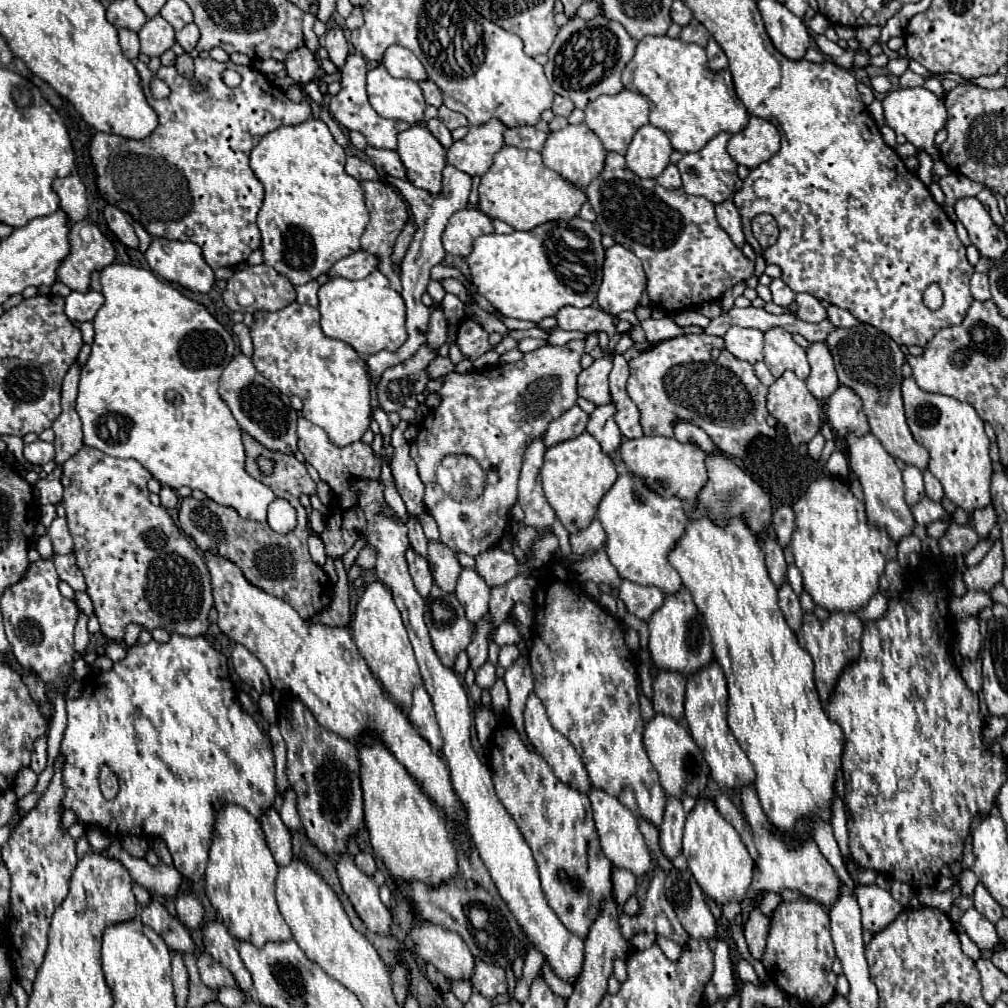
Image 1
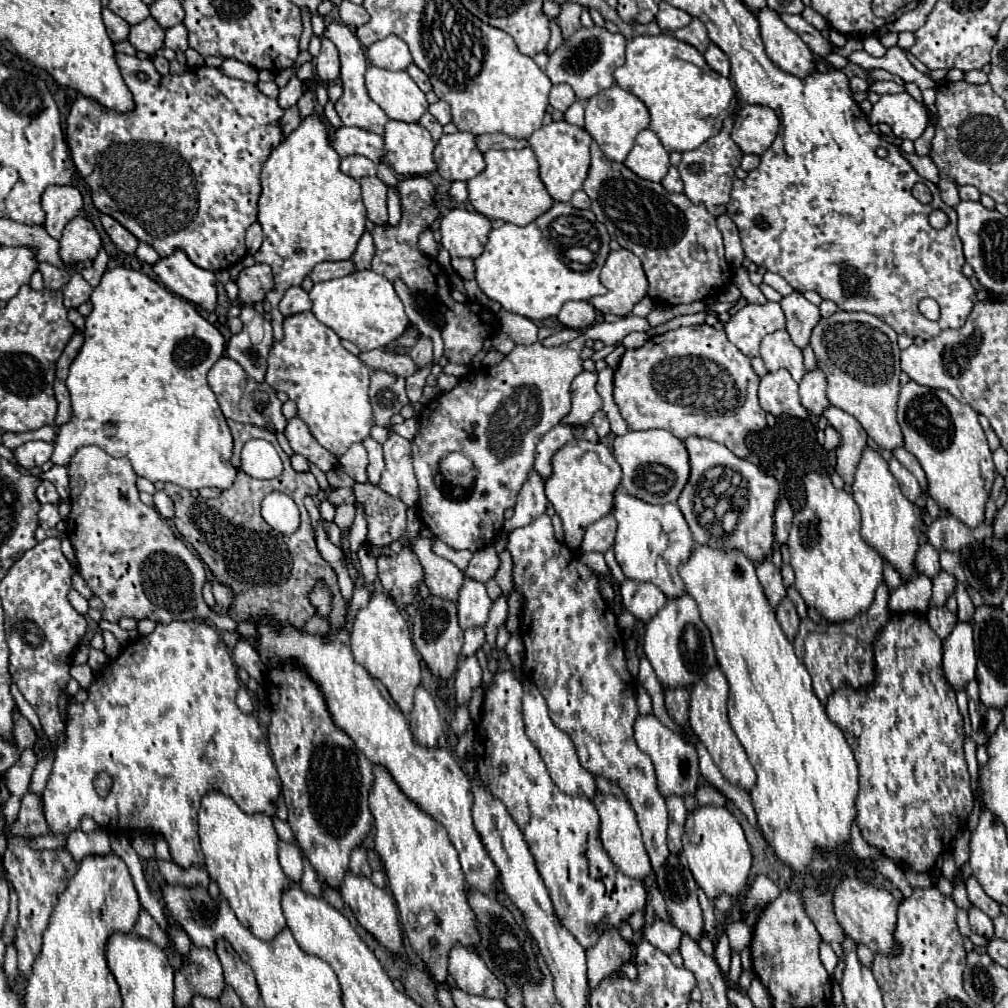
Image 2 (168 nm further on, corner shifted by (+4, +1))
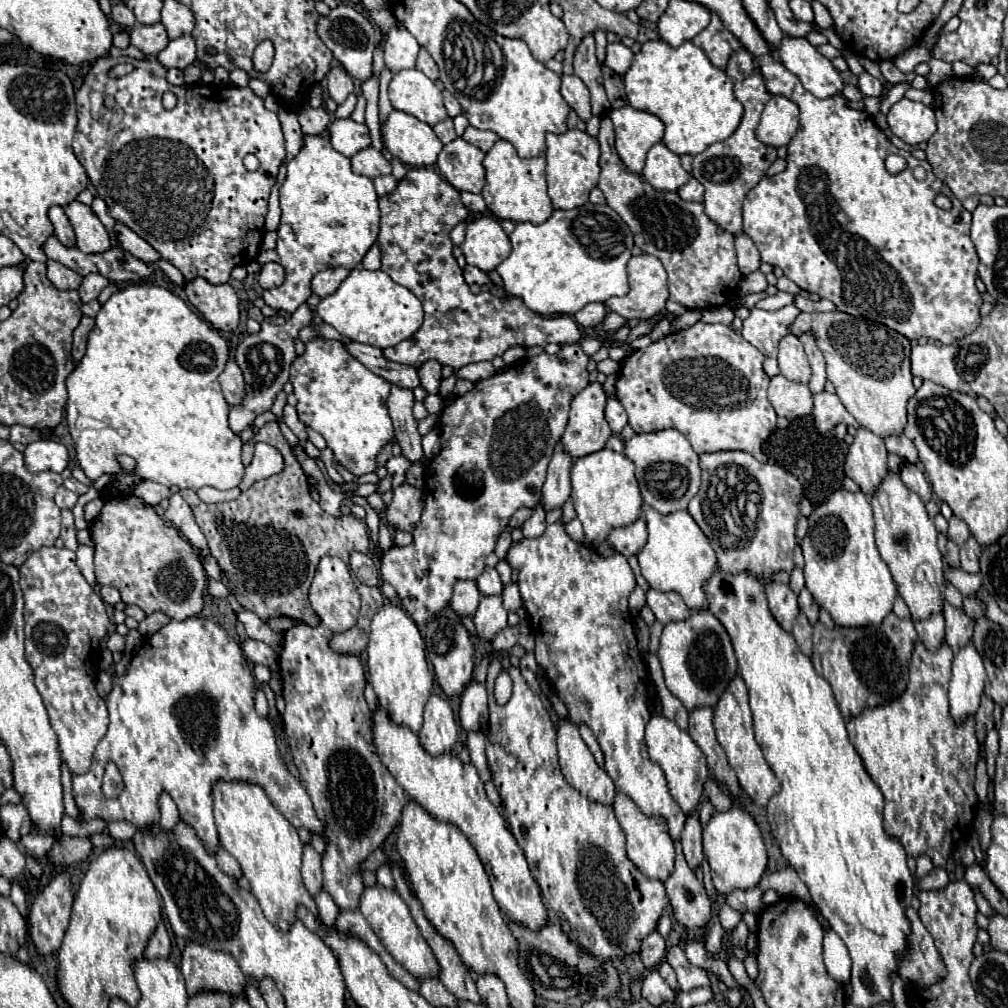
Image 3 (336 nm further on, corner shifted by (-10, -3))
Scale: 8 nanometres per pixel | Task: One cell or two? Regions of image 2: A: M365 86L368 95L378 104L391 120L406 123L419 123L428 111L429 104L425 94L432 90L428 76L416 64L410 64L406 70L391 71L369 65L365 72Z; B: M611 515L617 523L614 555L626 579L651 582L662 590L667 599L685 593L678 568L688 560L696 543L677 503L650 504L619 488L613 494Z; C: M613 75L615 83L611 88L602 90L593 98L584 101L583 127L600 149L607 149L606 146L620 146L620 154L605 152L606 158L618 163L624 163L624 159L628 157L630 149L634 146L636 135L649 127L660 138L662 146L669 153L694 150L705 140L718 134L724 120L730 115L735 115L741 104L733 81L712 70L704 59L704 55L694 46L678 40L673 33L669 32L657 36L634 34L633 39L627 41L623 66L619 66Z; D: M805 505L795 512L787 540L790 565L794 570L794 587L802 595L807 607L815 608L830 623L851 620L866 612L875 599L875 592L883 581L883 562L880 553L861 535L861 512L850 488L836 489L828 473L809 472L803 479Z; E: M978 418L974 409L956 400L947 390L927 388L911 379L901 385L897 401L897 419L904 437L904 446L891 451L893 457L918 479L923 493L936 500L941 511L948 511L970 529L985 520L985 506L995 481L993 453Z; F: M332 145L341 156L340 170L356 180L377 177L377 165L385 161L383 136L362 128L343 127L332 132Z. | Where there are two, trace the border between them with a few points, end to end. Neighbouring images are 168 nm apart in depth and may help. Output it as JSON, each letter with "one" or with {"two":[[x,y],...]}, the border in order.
{"A":{"two":[[404,71],[414,82],[424,94]]},"B":"one","C":{"two":[[614,83],[631,91],[645,105],[649,114],[649,126]]},"D":"one","E":{"two":[[903,447],[917,460],[925,473],[927,482],[926,493]]},"F":{"two":[[341,157],[358,153],[368,157],[377,164]]}}

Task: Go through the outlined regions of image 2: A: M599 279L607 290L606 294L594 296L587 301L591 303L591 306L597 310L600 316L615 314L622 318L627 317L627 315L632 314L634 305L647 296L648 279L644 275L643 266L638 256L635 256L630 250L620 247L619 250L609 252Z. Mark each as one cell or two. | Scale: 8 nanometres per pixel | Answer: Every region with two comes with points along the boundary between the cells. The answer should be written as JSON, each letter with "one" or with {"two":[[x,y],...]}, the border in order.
{"A":"one"}

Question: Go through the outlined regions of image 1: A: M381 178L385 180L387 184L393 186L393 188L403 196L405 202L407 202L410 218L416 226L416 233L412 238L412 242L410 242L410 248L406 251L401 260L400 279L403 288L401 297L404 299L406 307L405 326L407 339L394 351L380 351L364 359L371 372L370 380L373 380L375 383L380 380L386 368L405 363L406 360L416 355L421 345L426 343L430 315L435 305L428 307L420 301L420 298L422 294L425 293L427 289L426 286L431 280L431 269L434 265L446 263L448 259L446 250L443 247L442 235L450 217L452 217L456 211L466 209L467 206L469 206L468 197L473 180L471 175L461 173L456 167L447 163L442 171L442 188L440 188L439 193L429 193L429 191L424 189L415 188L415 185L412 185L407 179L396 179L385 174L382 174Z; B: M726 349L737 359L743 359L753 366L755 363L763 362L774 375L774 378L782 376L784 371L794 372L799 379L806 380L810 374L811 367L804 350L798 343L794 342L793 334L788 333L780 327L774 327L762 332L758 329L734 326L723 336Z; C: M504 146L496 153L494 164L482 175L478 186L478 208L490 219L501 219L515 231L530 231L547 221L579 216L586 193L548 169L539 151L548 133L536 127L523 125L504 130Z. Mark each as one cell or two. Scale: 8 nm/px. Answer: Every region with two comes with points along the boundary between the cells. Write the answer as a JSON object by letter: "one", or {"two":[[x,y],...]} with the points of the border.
{"A":"one","B":{"two":[[764,332],[762,344],[763,361]]},"C":{"two":[[504,146],[517,146],[538,152]]}}

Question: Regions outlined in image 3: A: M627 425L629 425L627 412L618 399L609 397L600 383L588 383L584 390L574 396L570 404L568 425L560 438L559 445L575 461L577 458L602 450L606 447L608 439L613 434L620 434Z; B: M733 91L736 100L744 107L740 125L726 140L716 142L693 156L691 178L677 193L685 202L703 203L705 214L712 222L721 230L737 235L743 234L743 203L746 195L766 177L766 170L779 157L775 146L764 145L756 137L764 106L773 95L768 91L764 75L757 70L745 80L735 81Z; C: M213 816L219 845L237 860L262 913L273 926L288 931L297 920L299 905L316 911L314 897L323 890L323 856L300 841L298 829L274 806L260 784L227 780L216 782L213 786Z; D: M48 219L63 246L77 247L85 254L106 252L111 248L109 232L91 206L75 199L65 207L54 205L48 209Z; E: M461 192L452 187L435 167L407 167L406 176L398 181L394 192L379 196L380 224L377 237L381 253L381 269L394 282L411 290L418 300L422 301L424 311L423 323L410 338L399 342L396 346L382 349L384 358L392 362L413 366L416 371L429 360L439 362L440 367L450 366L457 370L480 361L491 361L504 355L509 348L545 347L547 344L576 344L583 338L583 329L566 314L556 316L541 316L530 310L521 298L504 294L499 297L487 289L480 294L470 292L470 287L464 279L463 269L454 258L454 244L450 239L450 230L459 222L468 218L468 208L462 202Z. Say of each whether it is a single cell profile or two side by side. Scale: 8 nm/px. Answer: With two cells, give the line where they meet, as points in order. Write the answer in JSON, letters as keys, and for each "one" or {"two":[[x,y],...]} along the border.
{"A":{"two":[[608,396],[604,406],[604,417],[613,433]]},"B":{"two":[[691,177],[704,188],[703,202]]},"C":{"two":[[304,845],[300,877],[305,889],[313,897]]},"D":{"two":[[65,207],[64,213],[75,235],[75,246]]},"E":"one"}

